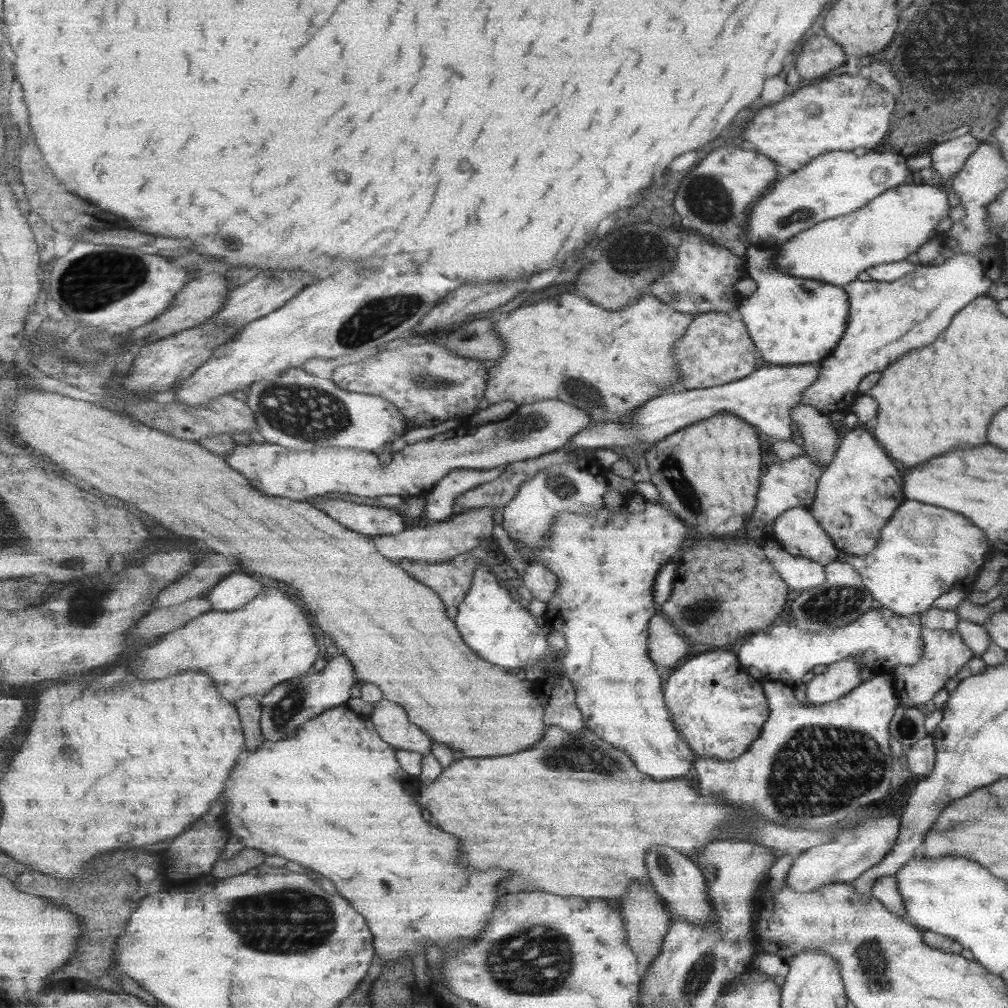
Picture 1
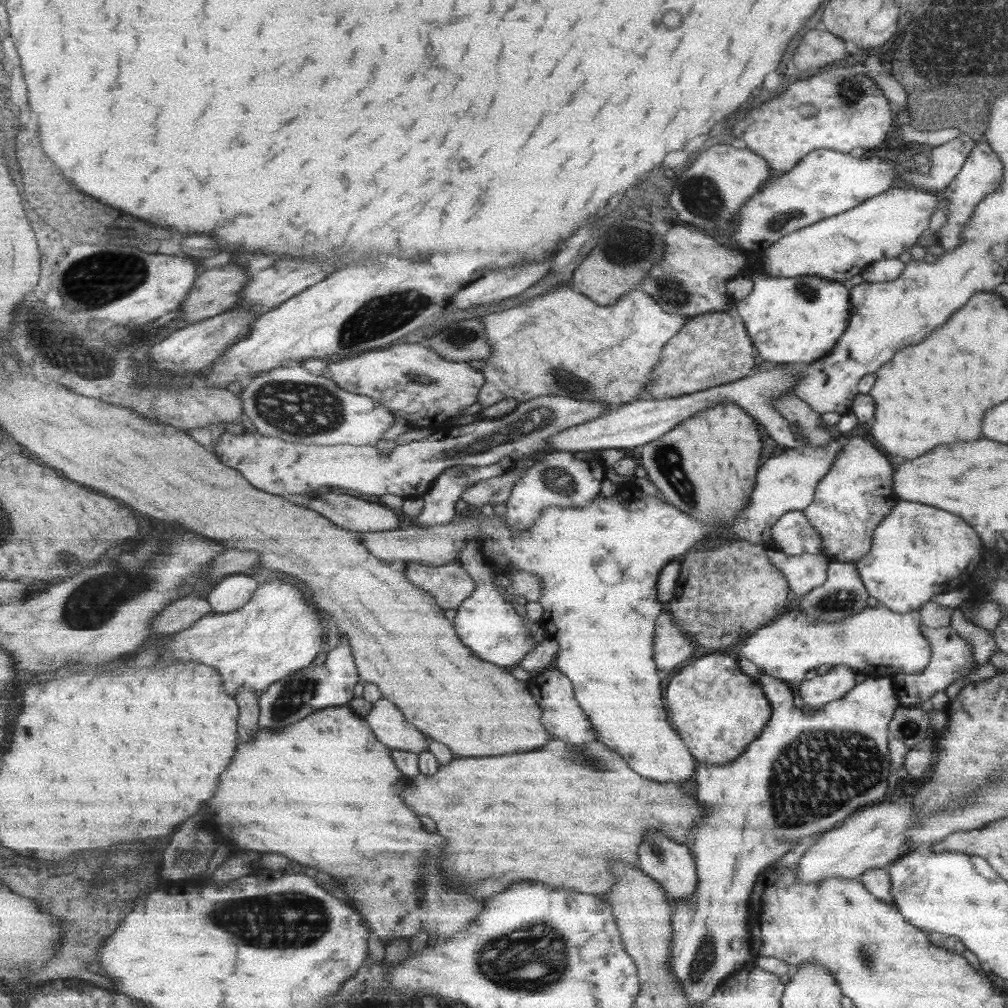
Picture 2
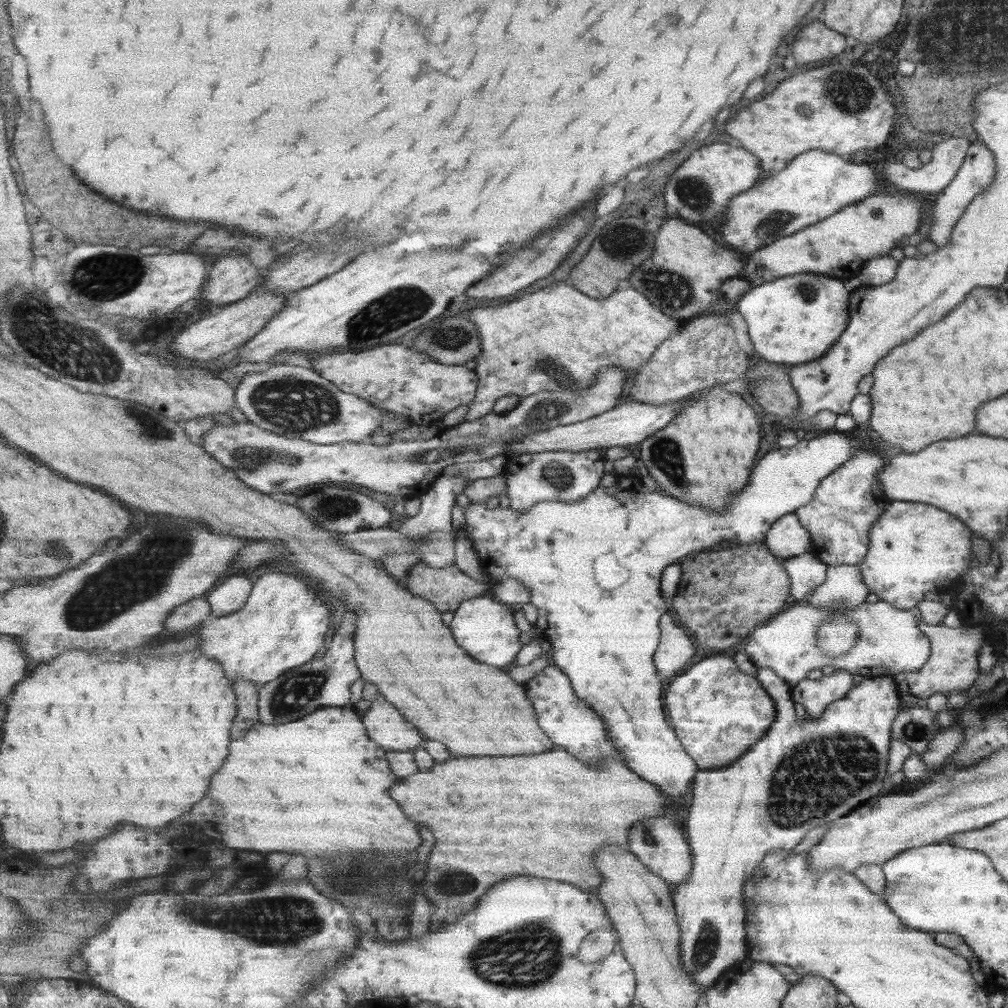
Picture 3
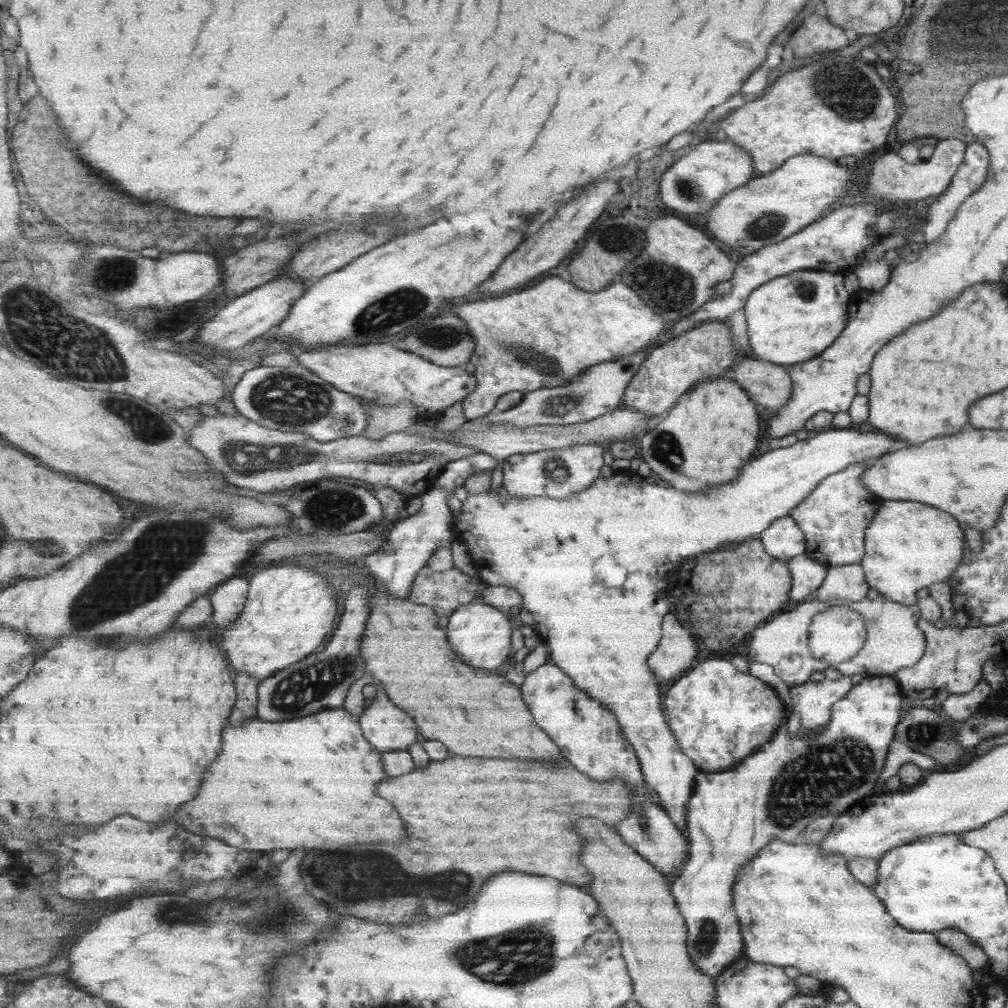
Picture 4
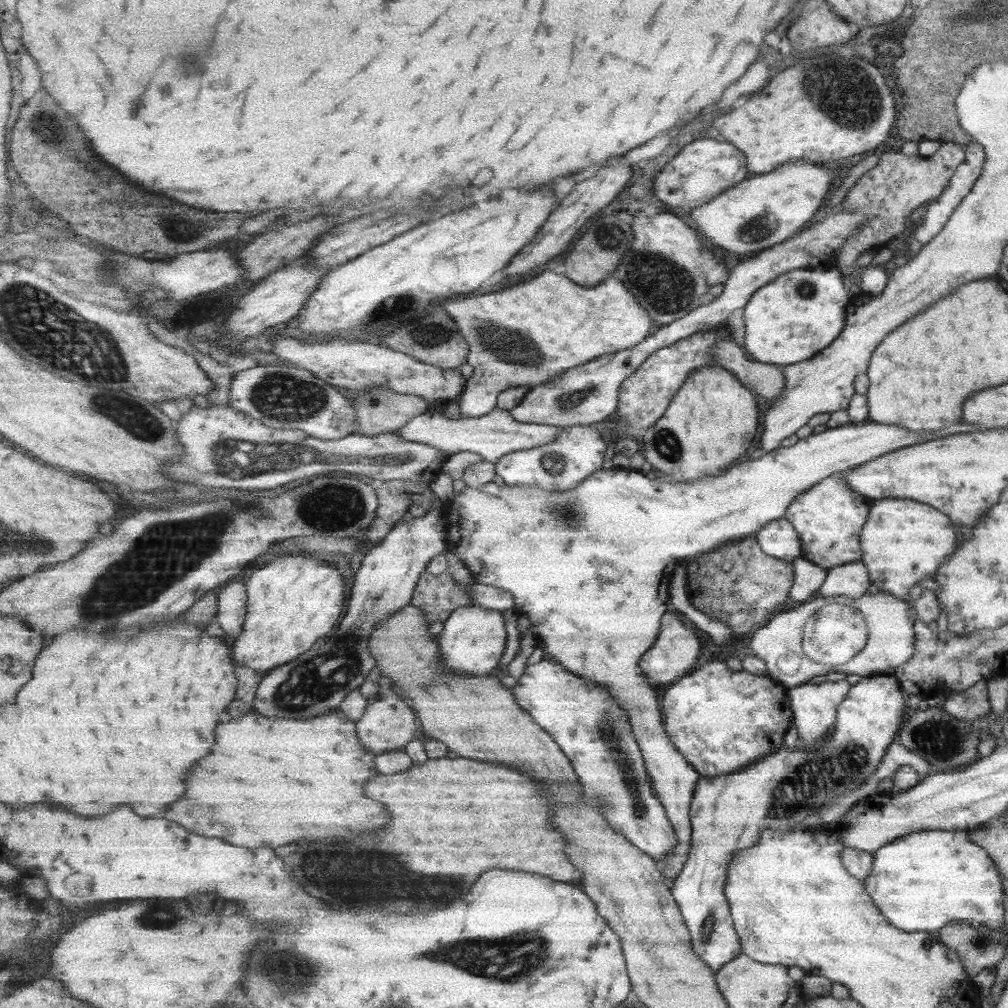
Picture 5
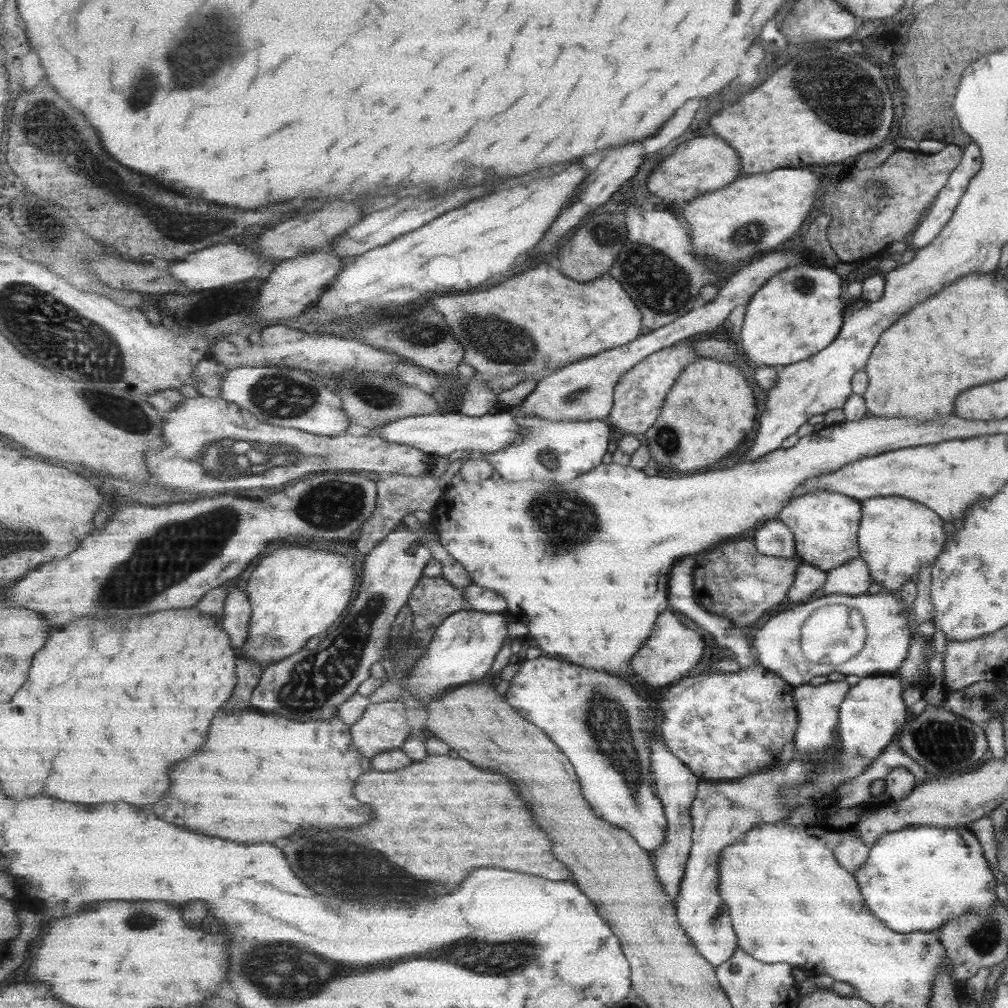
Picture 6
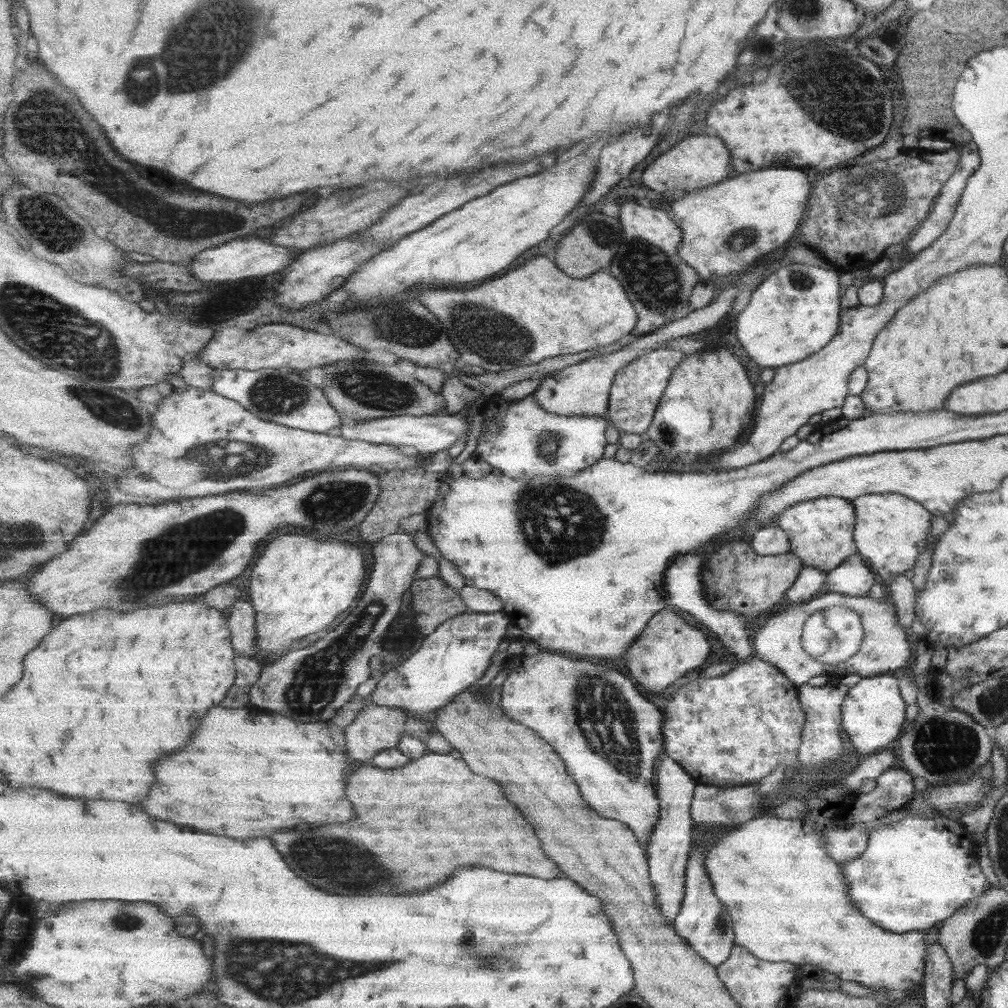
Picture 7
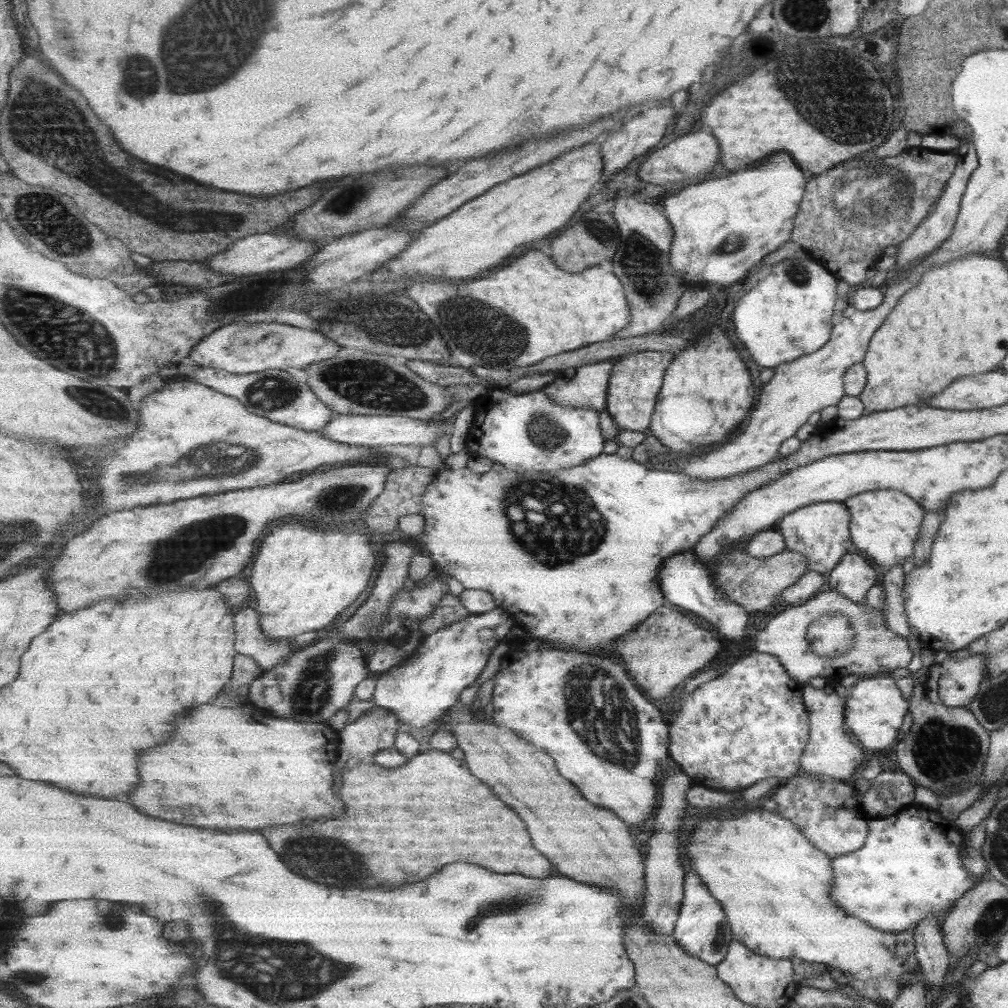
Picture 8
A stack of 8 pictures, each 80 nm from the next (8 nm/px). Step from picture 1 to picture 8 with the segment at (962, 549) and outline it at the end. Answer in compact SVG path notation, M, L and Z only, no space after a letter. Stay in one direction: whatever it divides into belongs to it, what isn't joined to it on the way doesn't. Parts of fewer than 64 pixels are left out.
M892 489L860 492L844 500L843 504L850 514L850 541L857 548L857 554L871 558L877 568L885 571L896 564L902 565L913 552L925 510L904 492Z

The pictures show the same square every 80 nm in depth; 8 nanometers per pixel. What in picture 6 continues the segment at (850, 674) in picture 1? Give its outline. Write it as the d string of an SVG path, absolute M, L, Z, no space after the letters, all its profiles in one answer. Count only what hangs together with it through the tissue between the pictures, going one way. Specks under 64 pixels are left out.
M824 682L816 686L803 684L793 688L795 708L798 713L798 726L793 739L796 756L805 758L809 754L829 754L836 746L836 724L838 708L845 698L848 685L846 682Z

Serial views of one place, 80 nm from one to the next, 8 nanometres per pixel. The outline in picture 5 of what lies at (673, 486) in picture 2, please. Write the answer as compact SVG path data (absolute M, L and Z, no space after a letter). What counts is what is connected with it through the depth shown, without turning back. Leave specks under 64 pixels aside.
M723 366L701 367L689 376L684 386L661 419L646 430L643 437L643 455L653 467L664 474L675 474L674 482L701 480L706 476L721 476L745 454L749 442L755 436L757 426L757 404L753 402L753 394L740 383L737 376Z

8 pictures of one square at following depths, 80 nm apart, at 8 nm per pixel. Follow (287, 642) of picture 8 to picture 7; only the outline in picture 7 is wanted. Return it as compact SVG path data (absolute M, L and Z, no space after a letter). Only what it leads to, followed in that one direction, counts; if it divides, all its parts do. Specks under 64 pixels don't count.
M236 600L228 611L228 625L232 632L232 645L237 652L255 657L263 665L274 662L275 654L260 650L258 648L258 636L256 627L257 611L252 603L245 600Z

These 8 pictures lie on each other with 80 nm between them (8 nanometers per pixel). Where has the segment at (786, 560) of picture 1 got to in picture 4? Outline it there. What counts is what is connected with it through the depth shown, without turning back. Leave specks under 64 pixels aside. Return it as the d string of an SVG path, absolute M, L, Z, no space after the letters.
M800 554L786 561L788 571L792 574L792 591L789 596L793 600L805 600L807 596L813 596L816 588L825 579L826 567L807 555Z

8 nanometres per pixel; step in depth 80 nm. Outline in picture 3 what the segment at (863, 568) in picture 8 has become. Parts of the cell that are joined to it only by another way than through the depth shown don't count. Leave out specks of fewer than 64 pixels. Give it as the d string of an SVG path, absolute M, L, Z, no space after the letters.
M826 565L826 578L807 596L811 606L848 611L857 608L869 594L858 565Z

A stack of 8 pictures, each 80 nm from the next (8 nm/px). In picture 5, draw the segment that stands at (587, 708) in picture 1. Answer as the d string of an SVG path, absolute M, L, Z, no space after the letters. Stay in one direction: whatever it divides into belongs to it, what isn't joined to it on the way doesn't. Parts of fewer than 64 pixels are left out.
M963 420L943 427L943 430L937 430L937 432L925 432L925 433L913 433L907 428L901 428L900 426L889 426L888 424L877 424L872 421L862 421L855 424L847 424L835 428L822 428L817 429L809 436L797 440L796 444L790 447L777 447L772 451L764 453L757 459L744 461L741 464L735 464L721 476L706 476L701 480L686 480L685 484L673 484L673 482L661 482L661 480L651 480L647 478L645 473L641 473L640 470L631 468L618 468L612 467L609 470L601 469L594 472L587 480L584 480L577 488L573 488L573 492L545 492L541 490L539 486L535 488L525 488L519 484L518 486L509 486L505 483L504 486L499 486L495 482L488 482L479 488L473 488L466 485L463 492L455 493L453 502L444 506L445 516L448 518L448 544L449 551L461 562L464 566L470 570L471 576L474 582L491 585L497 588L508 590L515 599L516 610L518 616L525 616L531 622L531 629L539 637L541 642L540 646L551 654L553 661L563 664L569 672L594 680L594 682L601 682L605 686L609 686L610 694L621 706L627 711L629 715L629 722L633 724L633 734L637 736L637 742L640 744L641 750L644 753L644 759L646 767L648 768L649 777L653 787L657 790L657 797L661 799L661 803L665 806L668 818L672 821L673 828L676 830L677 838L679 838L679 845L668 853L668 858L660 865L664 870L665 876L669 882L674 882L675 879L681 874L684 864L689 858L689 853L692 844L692 817L690 816L692 811L693 799L696 796L696 790L698 782L700 780L700 772L684 757L681 756L681 752L677 748L677 745L672 741L672 738L668 735L668 730L663 722L663 712L659 710L661 706L661 700L657 700L657 694L655 690L651 688L651 684L647 682L647 676L643 674L639 662L641 658L645 656L647 650L651 650L653 642L657 642L657 636L661 632L661 620L664 619L664 614L671 610L669 606L672 604L672 594L670 588L672 587L673 574L675 574L677 564L683 562L681 558L687 558L687 556L695 556L700 553L710 553L715 551L718 547L729 540L743 539L748 535L753 535L757 531L760 531L764 527L764 524L769 523L772 520L780 519L790 503L794 502L801 493L804 493L811 488L811 486L818 483L822 478L841 474L850 467L855 467L859 464L863 464L868 460L873 460L877 456L881 456L886 452L903 448L905 446L919 444L921 442L929 442L929 440L937 440L939 436L949 436L951 434L969 434L969 432L977 432L983 430L977 424L969 424Z

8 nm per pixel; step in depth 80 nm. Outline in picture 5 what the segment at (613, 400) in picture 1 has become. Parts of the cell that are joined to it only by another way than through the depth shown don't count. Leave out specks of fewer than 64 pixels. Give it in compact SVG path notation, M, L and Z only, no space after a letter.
M545 269L523 284L503 292L460 300L451 298L441 302L440 306L457 322L459 332L470 346L467 363L474 368L474 372L459 400L460 414L469 418L489 414L497 408L499 395L509 388L528 386L532 389L605 354L633 348L654 335L659 328L629 288L613 274L601 284L589 288L573 282L566 275Z

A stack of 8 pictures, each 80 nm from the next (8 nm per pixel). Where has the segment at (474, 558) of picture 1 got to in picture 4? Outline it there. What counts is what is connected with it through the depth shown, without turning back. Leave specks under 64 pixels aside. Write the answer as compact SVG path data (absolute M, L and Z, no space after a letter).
M429 566L416 576L408 599L417 604L426 604L441 616L451 616L461 605L480 598L487 584L479 576L472 577L457 568L437 572Z

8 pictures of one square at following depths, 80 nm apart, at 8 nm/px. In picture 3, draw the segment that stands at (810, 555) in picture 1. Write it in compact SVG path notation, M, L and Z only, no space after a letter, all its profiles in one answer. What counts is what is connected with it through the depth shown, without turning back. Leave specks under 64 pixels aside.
M793 513L780 516L766 531L763 543L778 559L809 553L812 549L809 533L799 524Z

